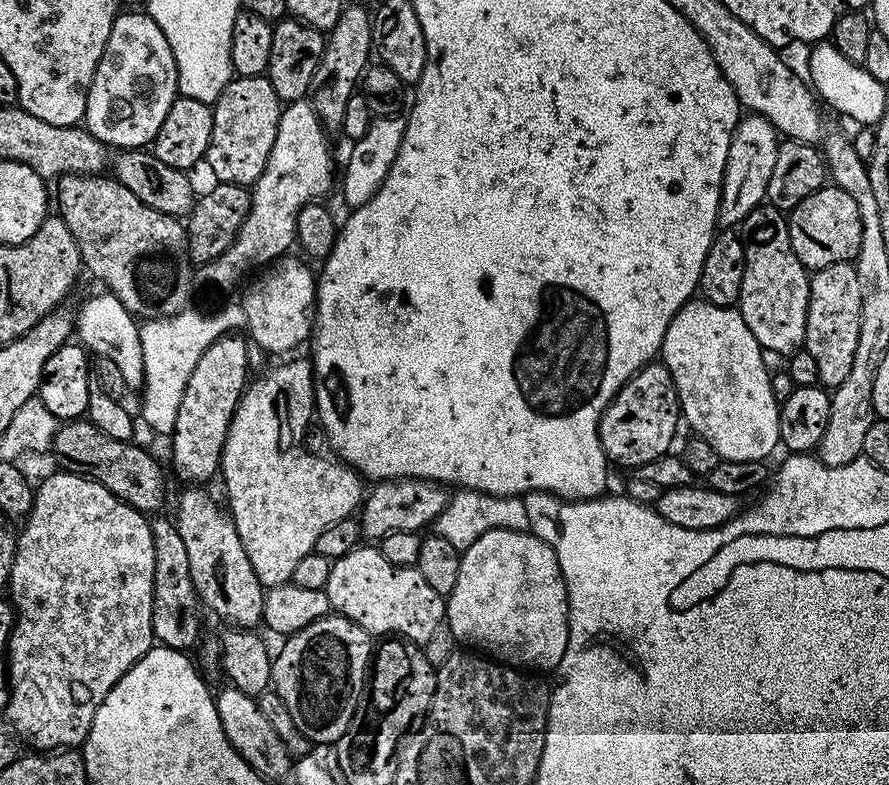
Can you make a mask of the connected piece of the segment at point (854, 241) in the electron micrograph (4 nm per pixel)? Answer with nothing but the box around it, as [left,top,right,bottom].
[788,186,863,268]

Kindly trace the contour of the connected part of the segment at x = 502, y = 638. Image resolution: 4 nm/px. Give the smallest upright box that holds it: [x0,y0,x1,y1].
[446,529,568,668]

